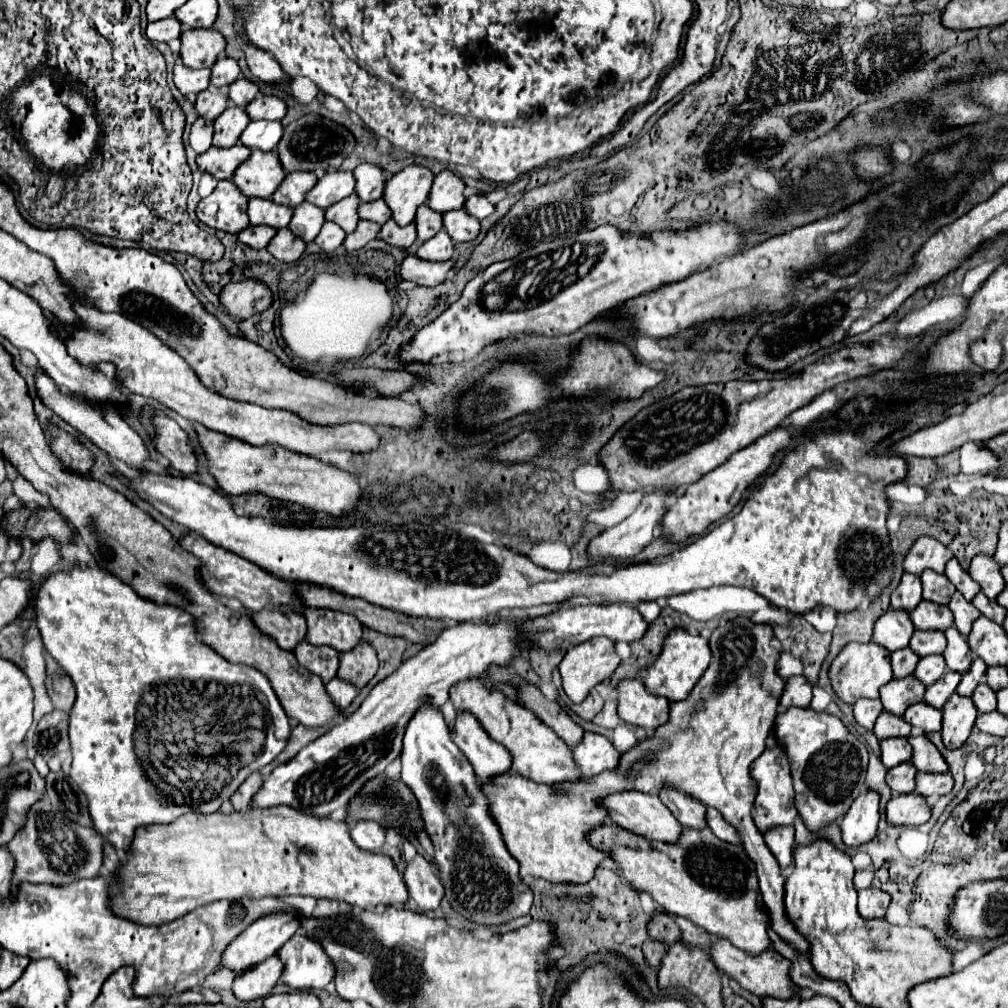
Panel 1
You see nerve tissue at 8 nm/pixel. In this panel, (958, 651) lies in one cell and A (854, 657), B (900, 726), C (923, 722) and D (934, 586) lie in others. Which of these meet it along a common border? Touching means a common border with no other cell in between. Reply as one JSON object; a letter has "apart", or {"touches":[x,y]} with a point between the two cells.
{"A":"apart","B":"apart","C":"apart","D":"apart"}

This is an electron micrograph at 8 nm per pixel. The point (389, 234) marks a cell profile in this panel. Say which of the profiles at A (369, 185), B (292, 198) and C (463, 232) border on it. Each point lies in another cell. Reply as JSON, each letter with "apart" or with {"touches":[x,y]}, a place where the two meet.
{"A":"apart","B":"apart","C":"apart"}

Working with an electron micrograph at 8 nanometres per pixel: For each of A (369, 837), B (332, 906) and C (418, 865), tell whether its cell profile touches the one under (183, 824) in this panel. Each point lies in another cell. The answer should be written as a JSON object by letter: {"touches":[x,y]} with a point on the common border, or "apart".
{"A":{"touches":[357,845]},"B":{"touches":[338,900]},"C":{"touches":[405,885]}}

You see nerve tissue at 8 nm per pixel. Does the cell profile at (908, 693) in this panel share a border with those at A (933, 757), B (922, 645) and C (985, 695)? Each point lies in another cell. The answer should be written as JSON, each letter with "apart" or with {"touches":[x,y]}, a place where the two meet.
{"A":"apart","B":"apart","C":"apart"}

